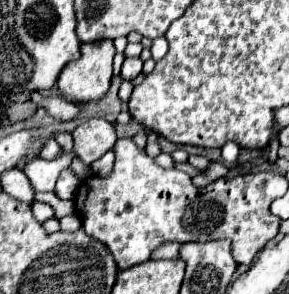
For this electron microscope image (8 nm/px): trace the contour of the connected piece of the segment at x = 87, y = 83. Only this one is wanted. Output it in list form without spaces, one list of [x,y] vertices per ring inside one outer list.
[[[112,42],[82,44],[80,52],[80,60],[70,62],[62,70],[56,86],[68,102],[98,102],[110,88],[114,46]]]

